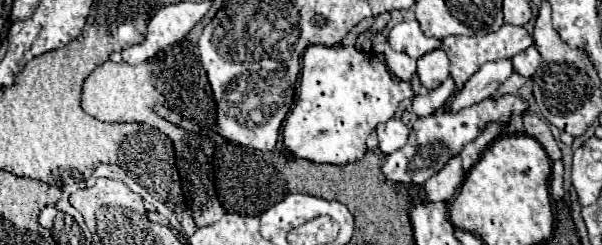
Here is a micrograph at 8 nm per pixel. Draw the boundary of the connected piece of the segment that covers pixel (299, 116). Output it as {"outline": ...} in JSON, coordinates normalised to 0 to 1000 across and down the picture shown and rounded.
{"outline":[[[517,184],[500,224],[497,380],[470,510],[470,584],[500,649],[576,673],[606,633],[613,535],[623,527],[626,502],[646,494],[656,469],[663,412],[686,404],[689,469],[706,478],[736,437],[752,371],[752,331],[739,331],[713,388],[689,396],[683,339],[653,322],[626,224],[570,184]]]}

